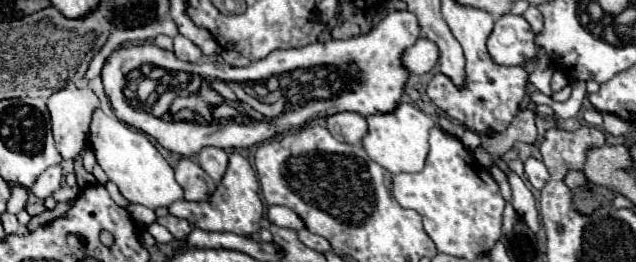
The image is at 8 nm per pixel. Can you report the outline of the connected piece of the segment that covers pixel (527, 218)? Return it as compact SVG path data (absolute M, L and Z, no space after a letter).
M513 171L509 173L509 185L513 189L513 201L511 201L513 209L517 211L517 215L521 217L521 221L525 225L529 225L529 229L533 233L537 233L537 229L539 229L539 213L537 213L537 203L535 203L535 197L533 197L531 189Z

